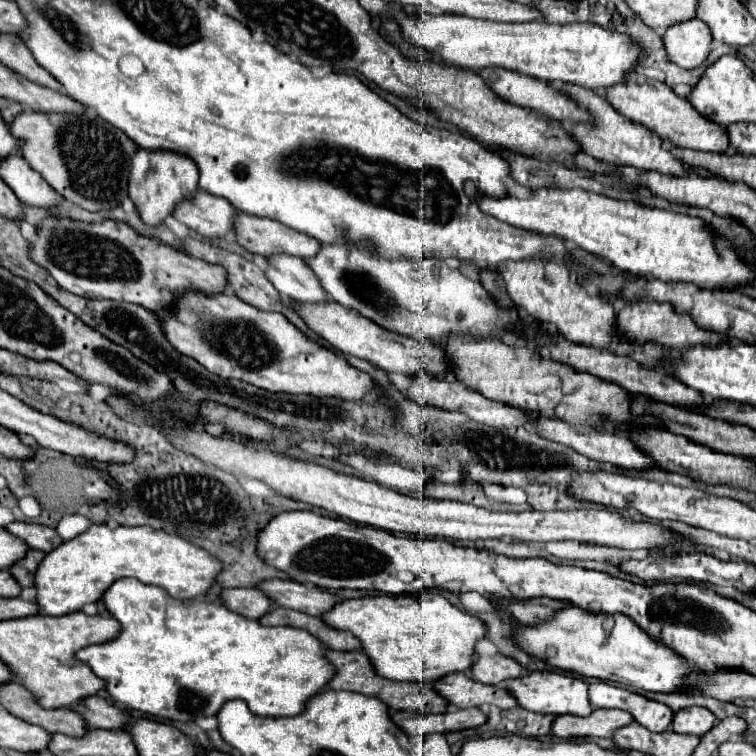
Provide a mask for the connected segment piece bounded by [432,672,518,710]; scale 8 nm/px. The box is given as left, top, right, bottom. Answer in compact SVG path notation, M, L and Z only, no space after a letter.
M462 672L444 676L442 680L434 682L432 686L436 692L440 692L444 698L448 698L448 702L450 702L448 710L472 708L472 706L482 706L482 704L492 704L492 706L498 706L504 710L518 706L516 698L506 688L480 684Z

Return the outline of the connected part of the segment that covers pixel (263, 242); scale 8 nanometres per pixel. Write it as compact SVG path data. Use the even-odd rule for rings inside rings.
M238 214L234 220L234 240L252 254L270 256L274 252L298 256L308 260L320 248L320 242L296 232L270 218L258 218L250 214Z

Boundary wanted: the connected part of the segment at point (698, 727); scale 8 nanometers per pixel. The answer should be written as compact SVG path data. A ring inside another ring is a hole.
M690 706L674 714L674 724L672 730L678 734L694 734L694 736L704 736L716 726L718 718L700 706Z

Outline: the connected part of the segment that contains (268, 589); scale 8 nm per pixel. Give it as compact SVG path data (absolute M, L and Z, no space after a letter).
M268 580L268 582L262 582L258 588L264 590L274 604L300 610L318 618L324 616L340 602L340 598L330 594L328 590L306 586L292 580Z

